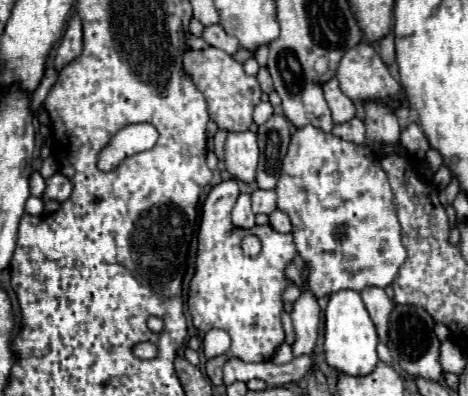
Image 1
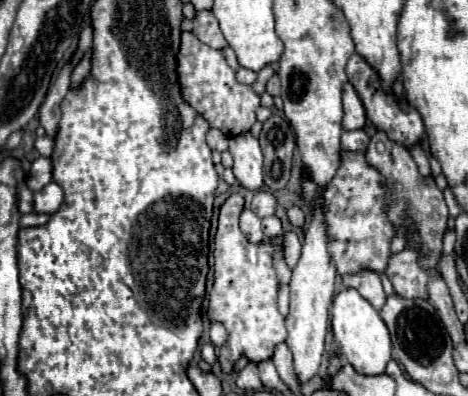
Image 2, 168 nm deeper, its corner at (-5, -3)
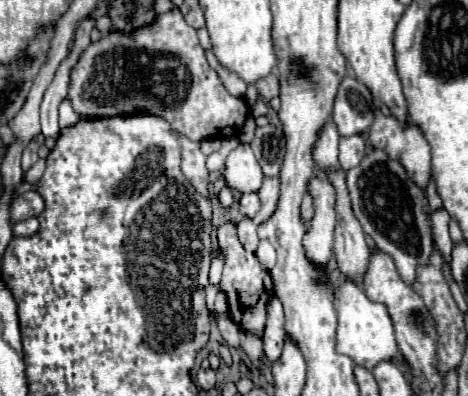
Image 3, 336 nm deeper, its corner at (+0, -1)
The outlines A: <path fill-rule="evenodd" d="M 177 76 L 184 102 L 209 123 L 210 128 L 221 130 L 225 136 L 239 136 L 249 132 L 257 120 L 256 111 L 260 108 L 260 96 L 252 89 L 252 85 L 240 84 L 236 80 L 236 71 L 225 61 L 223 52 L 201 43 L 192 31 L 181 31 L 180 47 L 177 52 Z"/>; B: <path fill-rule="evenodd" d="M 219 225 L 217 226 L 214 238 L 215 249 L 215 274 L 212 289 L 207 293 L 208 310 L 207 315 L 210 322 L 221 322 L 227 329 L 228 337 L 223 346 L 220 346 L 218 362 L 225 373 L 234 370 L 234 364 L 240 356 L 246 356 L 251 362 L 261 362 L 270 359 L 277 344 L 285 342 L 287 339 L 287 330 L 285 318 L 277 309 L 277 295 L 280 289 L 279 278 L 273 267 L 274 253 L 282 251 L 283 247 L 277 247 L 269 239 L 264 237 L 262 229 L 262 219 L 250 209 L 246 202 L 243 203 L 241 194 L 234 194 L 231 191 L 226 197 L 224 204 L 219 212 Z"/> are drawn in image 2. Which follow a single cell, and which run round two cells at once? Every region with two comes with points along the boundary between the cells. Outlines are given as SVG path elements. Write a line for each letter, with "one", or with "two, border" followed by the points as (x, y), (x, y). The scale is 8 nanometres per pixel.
A: one
B: two, border (246, 205), (239, 214), (240, 231), (253, 243), (261, 243), (265, 238)

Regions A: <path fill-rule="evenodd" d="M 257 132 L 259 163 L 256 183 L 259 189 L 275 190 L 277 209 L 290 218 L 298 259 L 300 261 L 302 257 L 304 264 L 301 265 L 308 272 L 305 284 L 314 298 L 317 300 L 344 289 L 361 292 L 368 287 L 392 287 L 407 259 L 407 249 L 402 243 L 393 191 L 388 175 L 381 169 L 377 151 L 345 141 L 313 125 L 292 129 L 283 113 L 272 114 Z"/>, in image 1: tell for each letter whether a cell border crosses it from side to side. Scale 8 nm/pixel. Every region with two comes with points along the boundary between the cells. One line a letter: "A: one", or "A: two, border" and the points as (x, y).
A: two, border (293, 129), (286, 152), (281, 161), (280, 172), (274, 186), (275, 189)

